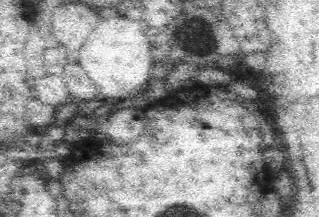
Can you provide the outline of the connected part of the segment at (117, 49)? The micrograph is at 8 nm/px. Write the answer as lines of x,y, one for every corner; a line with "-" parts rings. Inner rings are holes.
104,20
98,22
98,26
92,30
88,36
86,44
80,48
80,64
88,72
88,76
94,80
99,99
107,106
130,102
151,80
150,70
152,70
153,54
152,47
148,42
148,35
144,34
143,26
134,20

